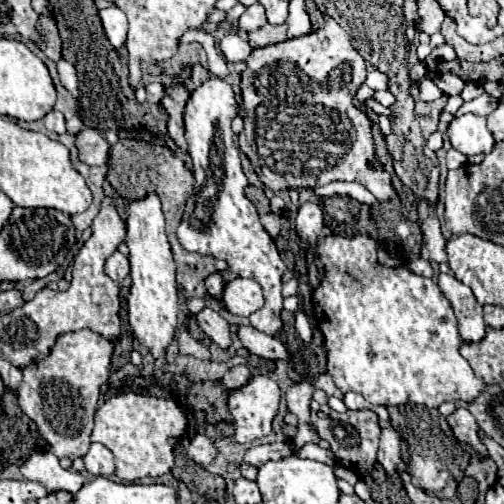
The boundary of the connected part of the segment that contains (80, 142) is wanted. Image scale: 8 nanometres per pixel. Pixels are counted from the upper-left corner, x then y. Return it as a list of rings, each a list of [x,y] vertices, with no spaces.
[[[84,129],[76,137],[76,145],[80,151],[80,159],[88,165],[106,165],[110,159],[110,143],[96,129]]]

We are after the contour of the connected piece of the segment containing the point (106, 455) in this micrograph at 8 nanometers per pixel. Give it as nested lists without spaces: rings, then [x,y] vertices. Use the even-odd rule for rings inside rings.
[[[92,443],[88,453],[82,457],[84,459],[84,465],[86,465],[86,471],[100,477],[108,477],[114,473],[114,457],[112,457],[112,451],[106,449],[104,445],[100,443]]]

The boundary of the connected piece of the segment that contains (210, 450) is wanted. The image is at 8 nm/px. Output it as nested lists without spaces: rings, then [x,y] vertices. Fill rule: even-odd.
[[[196,435],[192,441],[190,441],[190,447],[188,447],[188,455],[200,463],[202,467],[208,467],[214,459],[216,459],[216,445],[212,439],[208,439],[206,435]]]

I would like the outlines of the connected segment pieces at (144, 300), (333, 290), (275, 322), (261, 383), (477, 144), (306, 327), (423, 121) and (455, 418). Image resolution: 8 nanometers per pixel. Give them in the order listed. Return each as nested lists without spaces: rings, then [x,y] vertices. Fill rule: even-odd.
[[[148,193],[142,199],[126,203],[126,245],[130,249],[130,297],[128,297],[128,323],[134,337],[142,347],[150,349],[154,357],[162,357],[170,345],[176,331],[178,313],[178,283],[176,283],[176,263],[172,259],[170,243],[166,237],[164,213],[160,209],[160,199],[156,193]]]
[[[312,201],[302,203],[296,217],[298,235],[318,245],[316,263],[326,271],[320,287],[314,291],[314,313],[320,323],[320,331],[324,333],[328,373],[332,375],[336,387],[342,393],[362,393],[374,405],[402,405],[410,401],[432,409],[444,401],[472,403],[486,389],[486,383],[474,375],[472,367],[458,351],[462,337],[458,333],[456,317],[438,285],[432,279],[412,275],[406,261],[400,257],[390,257],[380,243],[366,234],[318,239],[322,225],[322,207]],[[366,335],[376,335],[376,347]]]
[[[210,77],[210,81],[202,83],[198,89],[190,93],[190,99],[186,103],[184,123],[186,123],[188,153],[192,159],[196,185],[194,185],[194,195],[188,197],[186,201],[186,211],[178,227],[178,241],[186,251],[224,259],[228,261],[230,269],[240,277],[250,277],[258,281],[264,289],[266,305],[260,311],[252,313],[248,319],[258,331],[276,335],[282,329],[280,279],[286,267],[278,255],[272,237],[262,227],[256,207],[244,195],[248,179],[242,173],[238,149],[234,145],[234,133],[230,129],[230,123],[236,115],[238,115],[238,103],[234,89],[228,81],[220,77]]]
[[[254,375],[242,389],[236,389],[228,397],[230,411],[234,415],[234,435],[238,443],[256,441],[272,431],[272,419],[278,411],[280,389],[268,379]]]
[[[474,113],[454,117],[448,127],[448,137],[452,147],[464,155],[490,153],[494,147],[494,137],[486,127],[486,117]]]
[[[298,312],[295,316],[295,329],[300,338],[305,343],[312,340],[312,328],[307,315],[304,312]]]
[[[416,85],[411,86],[410,95],[412,95],[414,101],[416,101],[416,109],[414,109],[414,111],[416,111],[416,117],[418,117],[418,121],[420,121],[422,135],[428,137],[430,133],[436,131],[438,117],[440,117],[442,109],[444,109],[444,105],[446,105],[446,101],[448,101],[448,95],[442,93],[440,99],[436,99],[436,101],[432,101],[432,103],[426,103],[426,101],[420,99],[419,89]]]
[[[464,407],[456,409],[452,415],[448,415],[448,423],[460,441],[470,443],[478,453],[486,455],[486,447],[480,443],[480,439],[476,435],[476,431],[478,431],[476,419],[472,417],[472,413],[468,409],[464,409]]]

